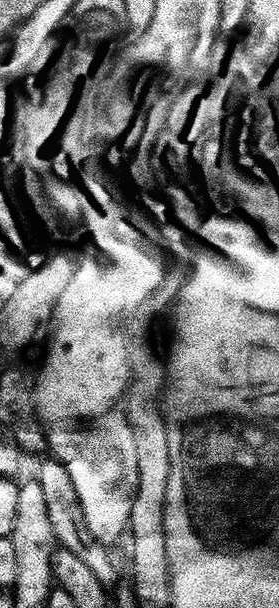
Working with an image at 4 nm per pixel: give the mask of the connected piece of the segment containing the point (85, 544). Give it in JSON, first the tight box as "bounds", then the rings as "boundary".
{"bounds":[35,456,120,590],"boundary":[[[48,456],[47,459],[40,462],[35,479],[41,486],[41,490],[44,491],[45,506],[48,507],[49,522],[52,523],[56,543],[60,547],[72,551],[89,570],[93,571],[104,588],[109,590],[116,587],[120,583],[119,572],[108,553],[110,552],[108,547],[99,540],[95,540],[88,530],[84,521],[84,512],[81,510],[80,499],[77,498],[76,487],[69,478],[66,465],[54,457]]]}

